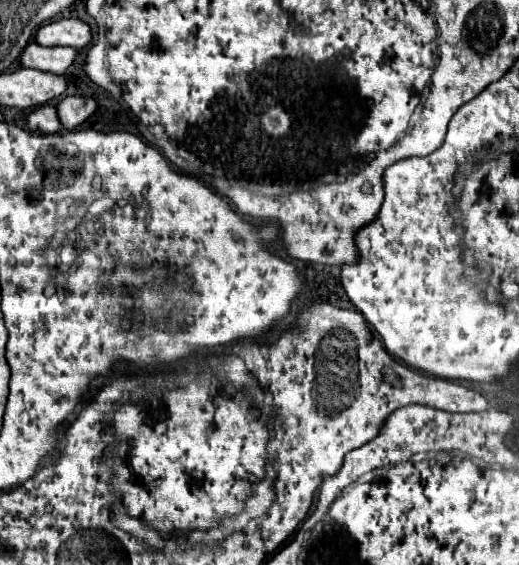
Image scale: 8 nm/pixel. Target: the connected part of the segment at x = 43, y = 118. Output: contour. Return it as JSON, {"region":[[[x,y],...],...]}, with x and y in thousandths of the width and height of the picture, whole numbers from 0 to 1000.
{"region":[[[96,182],[69,189],[54,204],[54,228],[66,235],[112,235],[112,232],[119,232],[119,218],[112,211],[108,189]]]}

